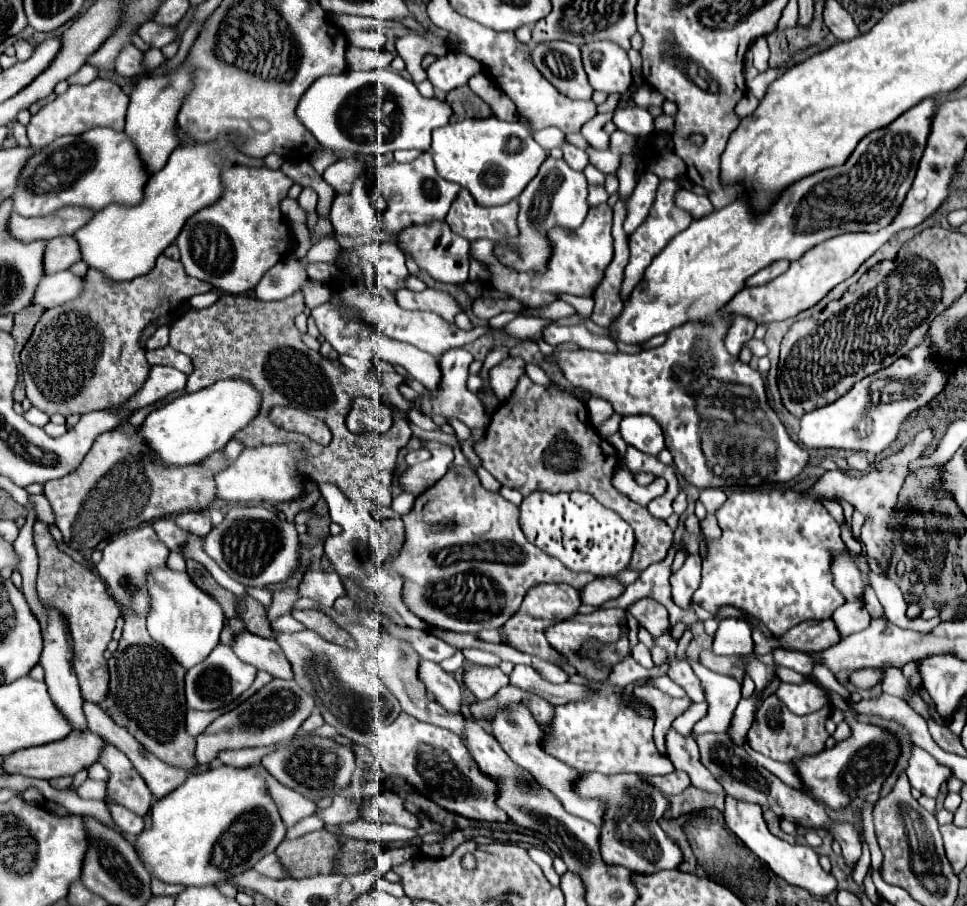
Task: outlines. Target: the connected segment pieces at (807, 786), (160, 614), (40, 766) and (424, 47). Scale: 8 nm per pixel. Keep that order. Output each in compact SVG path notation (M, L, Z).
M832 691L832 703L842 709L846 721L852 727L852 735L846 741L838 741L832 749L824 749L820 753L814 755L802 755L798 759L792 761L796 775L802 781L802 793L812 797L814 801L820 801L824 805L828 805L832 811L844 809L846 805L850 805L856 797L866 797L868 793L878 793L884 779L890 775L896 757L898 757L898 745L896 739L886 733L880 727L874 725L866 725L854 719L854 715L848 711L848 707L844 705L844 701L840 699L838 693Z
M156 569L152 577L148 577L148 593L152 595L152 611L148 613L146 627L148 635L168 649L174 661L186 671L198 665L218 643L220 631L224 627L224 613L220 605L200 591L186 573L178 573L172 569Z
M90 731L84 733L70 733L66 739L38 745L38 747L28 747L14 751L2 759L2 769L12 775L26 775L26 777L36 777L36 779L52 779L52 777L62 777L62 775L76 775L80 769L90 767L102 749L102 739Z
M406 35L396 41L396 49L398 55L406 61L406 69L415 85L427 79L426 72L421 68L422 59L426 55L433 54L440 58L449 52L444 39L434 35Z

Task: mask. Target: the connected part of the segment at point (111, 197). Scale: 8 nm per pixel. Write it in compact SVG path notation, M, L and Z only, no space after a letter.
M96 127L82 135L58 137L54 143L36 149L24 163L10 199L14 211L22 217L44 217L62 207L84 207L98 213L112 203L126 207L136 205L148 177L134 145L122 131L116 133L112 129Z

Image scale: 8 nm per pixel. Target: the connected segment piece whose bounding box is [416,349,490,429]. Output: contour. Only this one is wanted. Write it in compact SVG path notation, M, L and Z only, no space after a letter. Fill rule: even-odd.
M450 349L448 353L444 353L440 357L440 367L442 367L442 387L440 391L430 391L430 395L420 395L416 399L416 405L422 413L436 413L436 415L444 415L444 417L458 417L460 421L464 421L470 429L484 429L488 425L488 413L484 411L480 399L470 393L466 389L466 377L468 377L468 365L474 361L474 357L466 351L466 349Z

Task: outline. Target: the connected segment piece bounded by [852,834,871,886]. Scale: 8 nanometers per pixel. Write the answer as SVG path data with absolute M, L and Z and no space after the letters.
M863 834L861 835L861 838L862 838L862 844L863 844L862 855L852 872L853 880L858 886L863 885L864 877L868 873L869 865L871 863L870 851Z

